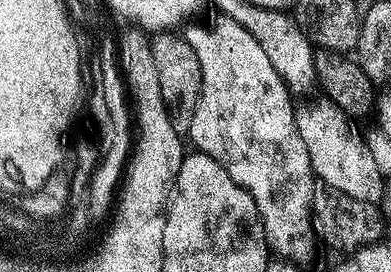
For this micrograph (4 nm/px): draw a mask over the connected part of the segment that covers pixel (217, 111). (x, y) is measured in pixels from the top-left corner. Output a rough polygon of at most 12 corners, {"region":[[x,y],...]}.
{"region":[[232,18],[185,25],[187,137],[250,192],[269,247],[314,242],[293,95]]}

